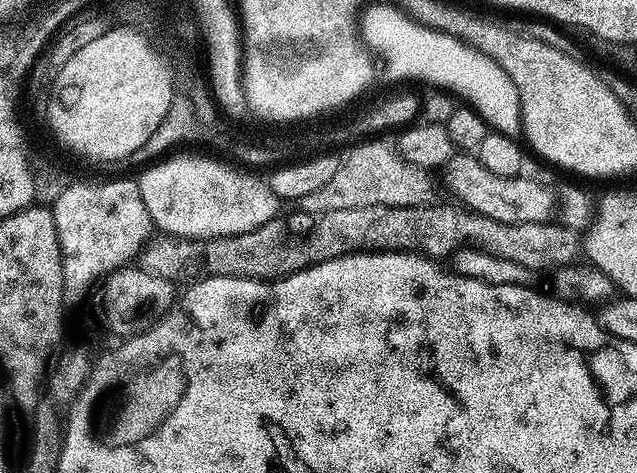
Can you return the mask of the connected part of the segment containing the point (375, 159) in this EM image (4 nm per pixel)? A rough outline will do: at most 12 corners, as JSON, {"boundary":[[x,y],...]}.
{"boundary":[[382,140],[352,145],[324,186],[310,216],[438,203],[428,169]]}

